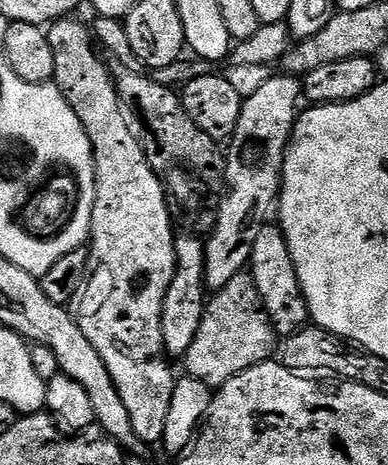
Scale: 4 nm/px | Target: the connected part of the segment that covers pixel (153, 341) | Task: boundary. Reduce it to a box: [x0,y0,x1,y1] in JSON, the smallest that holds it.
[48,17,176,445]

